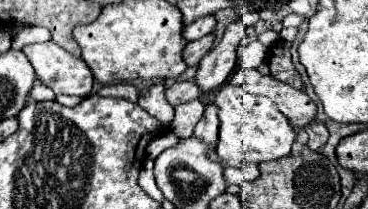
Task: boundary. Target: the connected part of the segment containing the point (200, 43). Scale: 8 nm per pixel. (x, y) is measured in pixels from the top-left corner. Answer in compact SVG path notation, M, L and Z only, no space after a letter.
M212 33L206 35L206 37L202 37L202 39L198 39L198 41L190 41L190 43L184 47L184 51L182 51L184 63L186 63L188 67L198 67L200 59L212 49L212 45L214 45L214 35L212 35Z

